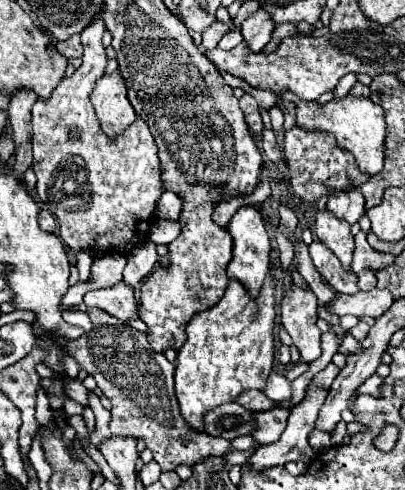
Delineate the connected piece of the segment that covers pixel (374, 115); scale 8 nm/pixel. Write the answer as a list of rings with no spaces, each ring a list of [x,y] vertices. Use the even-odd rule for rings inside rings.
[[[289,91],[283,93],[281,97],[297,103],[299,127],[331,133],[343,149],[347,149],[355,155],[355,161],[357,161],[361,173],[375,175],[383,169],[383,161],[385,161],[385,117],[383,117],[381,107],[377,107],[373,101],[369,101],[365,97],[357,99],[357,97],[347,95],[347,99],[333,99],[325,105],[317,105],[317,103],[305,103],[303,99],[295,99]]]

